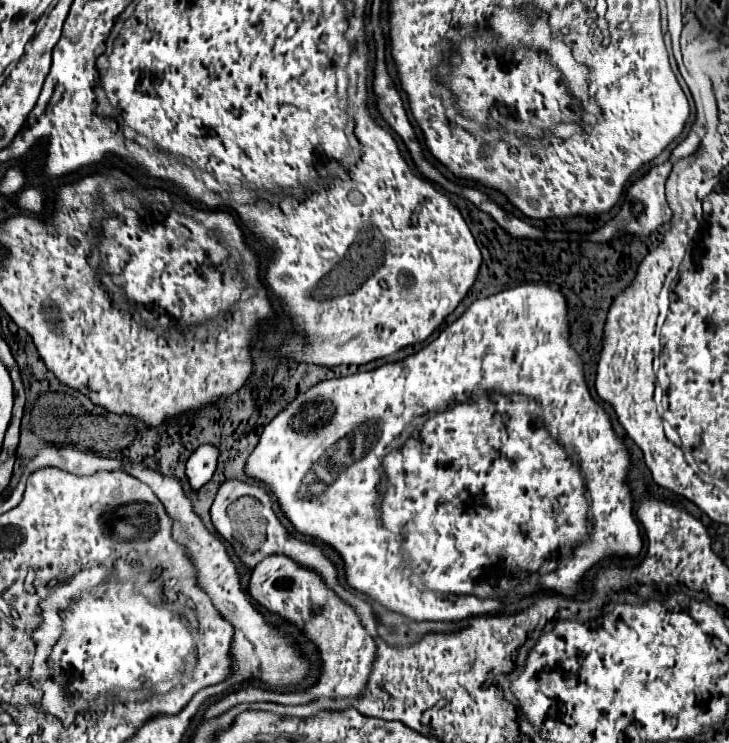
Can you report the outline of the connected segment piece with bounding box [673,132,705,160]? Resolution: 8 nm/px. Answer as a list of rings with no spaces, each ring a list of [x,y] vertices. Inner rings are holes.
[[[689,132],[687,138],[673,150],[673,160],[679,160],[679,158],[685,158],[685,156],[693,154],[693,152],[697,150],[703,134],[705,134],[705,132]]]

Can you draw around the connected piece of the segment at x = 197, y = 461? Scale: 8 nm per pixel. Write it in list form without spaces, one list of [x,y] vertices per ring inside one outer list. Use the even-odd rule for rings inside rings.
[[[203,444],[199,446],[187,460],[187,478],[191,488],[201,488],[207,484],[215,472],[219,458],[219,448],[213,444]]]

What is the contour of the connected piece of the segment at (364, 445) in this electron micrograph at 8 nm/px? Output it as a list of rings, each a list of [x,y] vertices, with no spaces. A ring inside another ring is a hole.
[[[543,282],[523,284],[517,288],[509,288],[499,294],[487,296],[483,300],[475,300],[465,310],[465,314],[461,318],[457,318],[453,324],[449,324],[429,346],[425,346],[417,354],[411,354],[399,362],[385,364],[371,372],[357,372],[353,376],[333,378],[333,380],[315,384],[305,394],[297,396],[279,416],[275,416],[263,428],[261,440],[247,460],[245,472],[263,484],[269,484],[269,488],[275,492],[275,496],[277,496],[285,516],[291,520],[291,524],[301,534],[319,538],[319,540],[331,544],[341,554],[341,558],[345,562],[349,586],[353,586],[359,592],[369,594],[373,600],[381,602],[385,608],[395,610],[411,620],[463,620],[463,618],[475,616],[475,614],[499,612],[503,608],[505,598],[513,600],[513,592],[521,594],[521,588],[525,592],[533,590],[531,588],[533,572],[537,574],[541,566],[543,566],[543,574],[551,574],[549,588],[553,588],[561,594],[575,594],[579,590],[581,576],[593,564],[603,560],[605,556],[637,556],[641,552],[643,540],[639,534],[637,520],[633,516],[633,500],[631,500],[629,488],[625,484],[627,470],[629,470],[629,454],[627,454],[623,442],[615,436],[607,412],[591,398],[589,388],[583,378],[581,358],[569,346],[567,302],[559,290],[551,290],[544,284]],[[309,406],[317,406],[317,410],[325,410],[325,412],[321,412],[319,420],[315,420],[315,412],[313,412],[313,416],[303,414],[303,412],[311,412],[311,410],[305,410]],[[539,408],[543,408],[543,412],[545,412],[547,426],[543,424],[543,416],[539,416],[539,412],[537,412]],[[421,416],[427,416],[427,420],[417,422],[417,418],[421,418]],[[295,422],[309,422],[309,424],[315,422],[315,432],[313,434],[301,432],[301,430],[293,428]],[[583,478],[585,478],[587,488],[583,488]],[[585,490],[591,496],[589,532],[587,532],[587,502],[583,496]],[[503,580],[511,580],[511,584],[515,584],[515,586],[511,590],[503,592]],[[481,582],[491,586],[491,598],[479,598],[475,594],[475,586]]]

